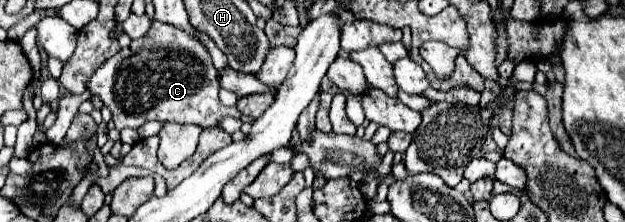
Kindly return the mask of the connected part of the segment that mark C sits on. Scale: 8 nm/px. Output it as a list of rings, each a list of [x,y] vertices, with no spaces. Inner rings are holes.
[[[152,22],[150,32],[144,38],[132,40],[128,48],[122,48],[116,56],[106,60],[106,64],[102,64],[92,74],[86,88],[90,94],[100,94],[100,98],[104,98],[104,106],[110,108],[116,130],[122,130],[126,126],[140,128],[146,120],[160,120],[160,122],[170,120],[178,124],[198,124],[202,128],[208,128],[208,126],[216,126],[224,116],[240,118],[236,106],[224,106],[218,100],[220,86],[208,50],[194,36],[162,22]]]

